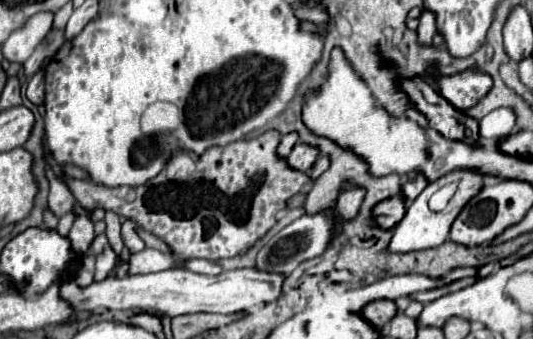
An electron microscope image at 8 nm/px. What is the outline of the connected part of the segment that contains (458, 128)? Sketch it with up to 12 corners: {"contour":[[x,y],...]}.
{"contour":[[422,76],[396,84],[444,138],[478,142],[478,122]]}

